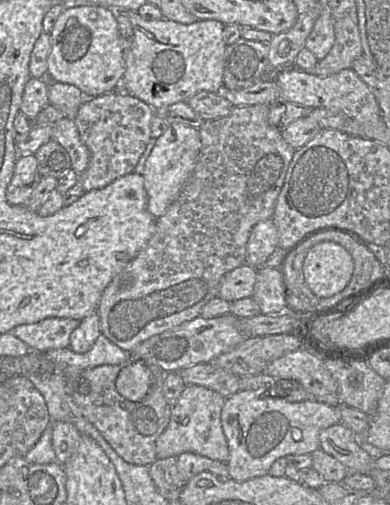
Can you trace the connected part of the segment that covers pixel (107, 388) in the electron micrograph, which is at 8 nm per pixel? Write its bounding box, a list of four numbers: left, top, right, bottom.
[64,357,172,466]

